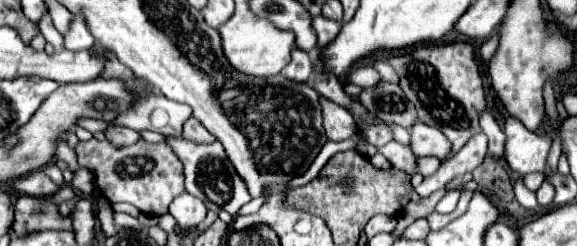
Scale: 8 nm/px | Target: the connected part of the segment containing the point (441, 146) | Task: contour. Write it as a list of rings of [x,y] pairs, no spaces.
[[[417,121],[411,127],[411,143],[409,143],[409,147],[411,147],[413,155],[419,155],[419,157],[423,157],[423,155],[435,155],[435,157],[443,159],[449,153],[451,143],[435,127],[427,127],[427,125],[423,125],[423,123]]]

